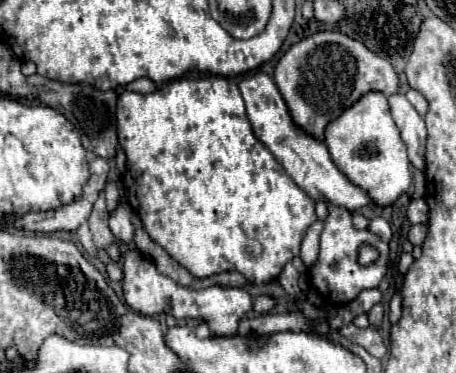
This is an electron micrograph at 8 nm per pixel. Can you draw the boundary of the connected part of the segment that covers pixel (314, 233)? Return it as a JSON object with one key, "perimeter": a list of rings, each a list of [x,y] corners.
{"perimeter":[[[315,221],[315,223],[307,229],[307,233],[305,233],[305,237],[303,237],[303,243],[301,243],[301,259],[303,259],[303,263],[305,263],[307,267],[311,267],[311,265],[315,263],[315,259],[317,259],[317,253],[319,253],[319,235],[321,235],[321,231],[323,231],[323,223],[321,223],[321,221]]]}

